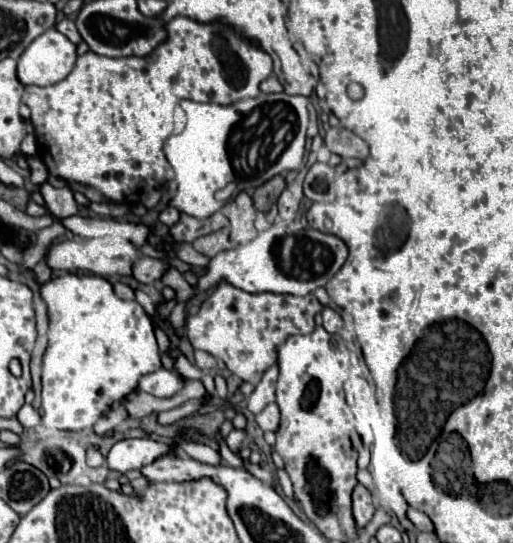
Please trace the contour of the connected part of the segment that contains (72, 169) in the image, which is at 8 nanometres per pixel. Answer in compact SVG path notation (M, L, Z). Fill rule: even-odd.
M176 16L174 20L168 22L166 28L170 30L170 38L162 46L158 46L154 50L154 54L150 54L146 58L138 58L138 56L106 58L106 56L98 56L94 52L86 52L86 54L82 54L76 60L74 70L64 80L60 80L60 82L56 82L52 86L26 86L24 88L22 102L32 110L32 120L36 124L36 136L38 136L38 156L42 158L42 162L46 164L50 174L54 174L54 176L58 176L62 180L68 180L68 182L92 186L110 202L120 202L120 204L144 202L152 192L156 192L160 186L164 186L166 182L170 182L174 178L172 166L168 164L162 146L164 146L166 138L172 134L172 114L174 114L176 104L180 100L184 100L184 98L194 100L194 102L216 102L216 104L230 104L230 102L236 102L236 100L242 100L242 98L254 98L254 96L260 94L260 82L266 80L272 74L272 58L266 52L258 50L248 40L244 40L232 26L226 26L222 22L200 24L196 20L190 20L190 18L184 18L184 16Z

